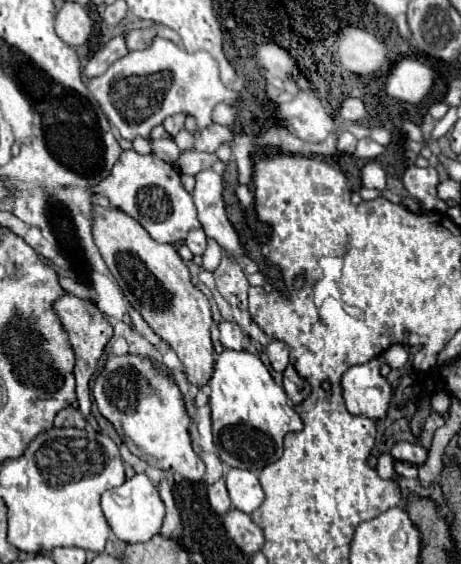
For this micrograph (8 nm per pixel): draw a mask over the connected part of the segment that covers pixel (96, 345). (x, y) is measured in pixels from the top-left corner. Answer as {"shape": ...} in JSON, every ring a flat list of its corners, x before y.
{"shape":[[64,294,58,302,56,302,56,312,70,336,70,342,74,346,74,352,76,352,76,368,74,368,74,376,76,376,76,394,78,394,78,404,80,404,80,410,84,414,84,418,90,416,90,408,92,408,92,402,90,402,90,378,96,374,98,370,98,362,100,362,100,356,106,348,106,344,110,342,112,338,112,326,108,324,108,320,104,318,104,314,90,302,74,296,74,294]]}

